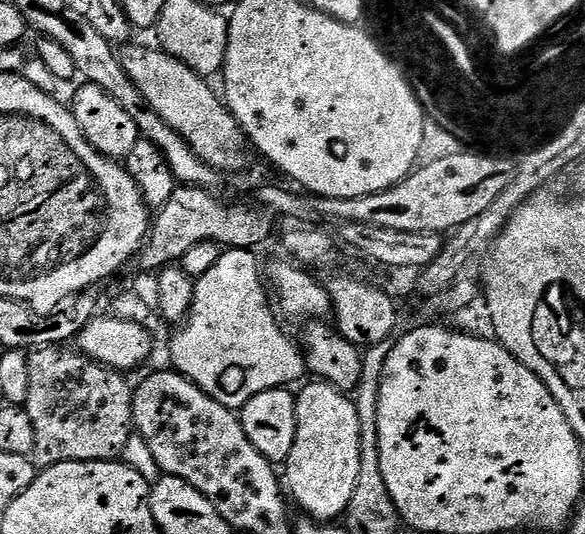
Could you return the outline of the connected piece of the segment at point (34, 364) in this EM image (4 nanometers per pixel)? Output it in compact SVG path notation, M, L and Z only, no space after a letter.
M40 347L28 355L28 395L25 401L28 417L32 417L32 429L36 429L36 445L32 456L35 468L45 469L61 463L104 463L119 458L128 445L134 418L132 383L120 371L114 371L102 363L96 363L77 349Z

